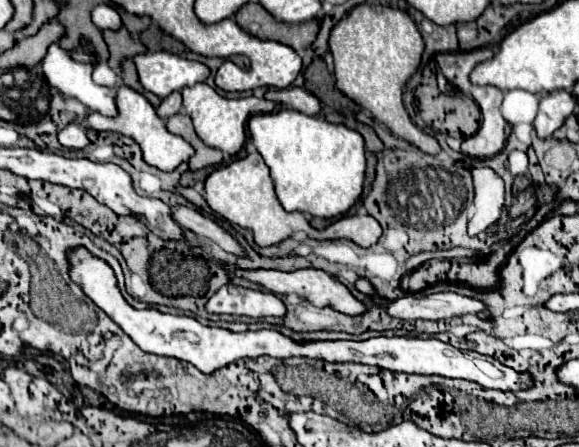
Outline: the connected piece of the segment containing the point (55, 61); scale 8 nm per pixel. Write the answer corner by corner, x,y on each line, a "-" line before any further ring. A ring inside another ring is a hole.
50,44
42,60
42,74
48,84
58,88
64,96
80,100
86,108
104,116
116,116
116,104
110,88
98,86
92,80
92,64
74,62
58,44

